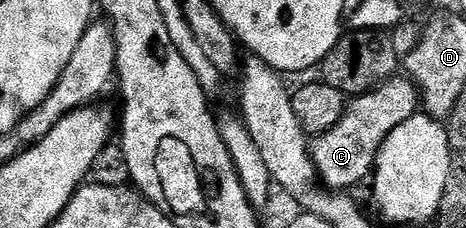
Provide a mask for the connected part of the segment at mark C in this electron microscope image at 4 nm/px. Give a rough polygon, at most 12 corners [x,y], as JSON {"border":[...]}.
{"border":[[407,75],[347,102],[311,142],[327,188],[373,176],[384,140],[422,105]]}

